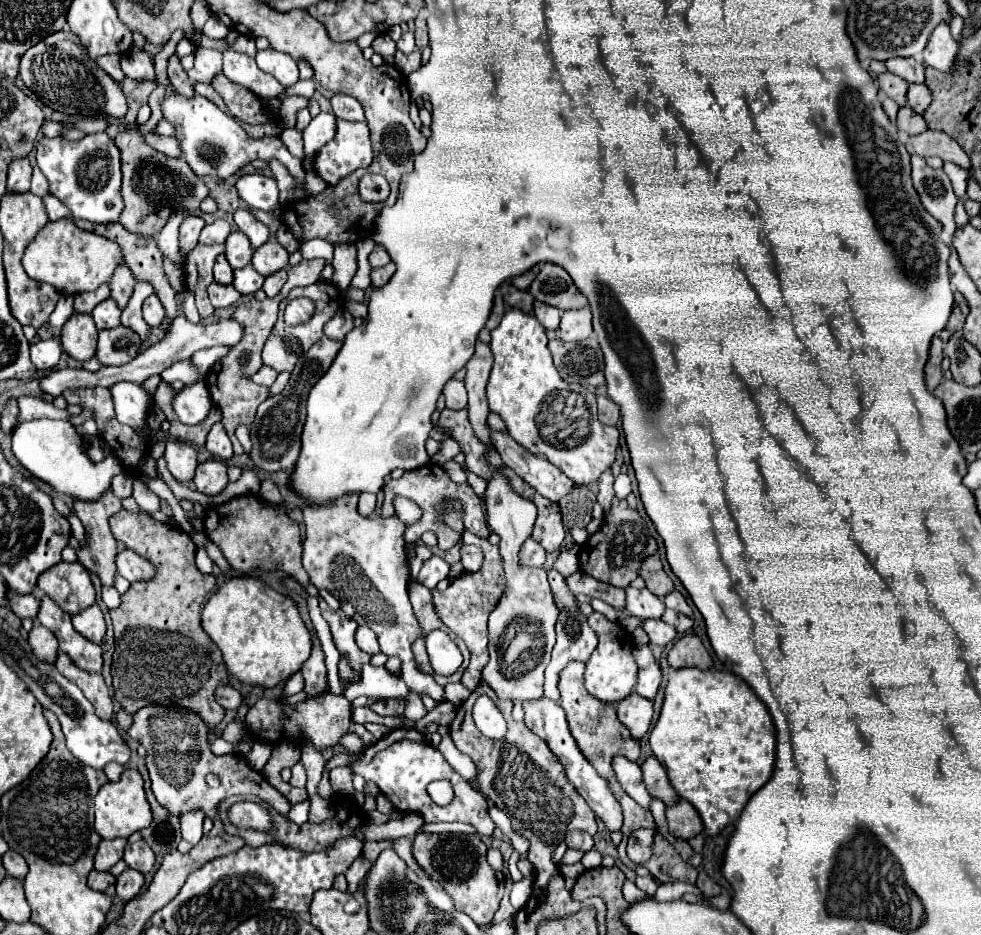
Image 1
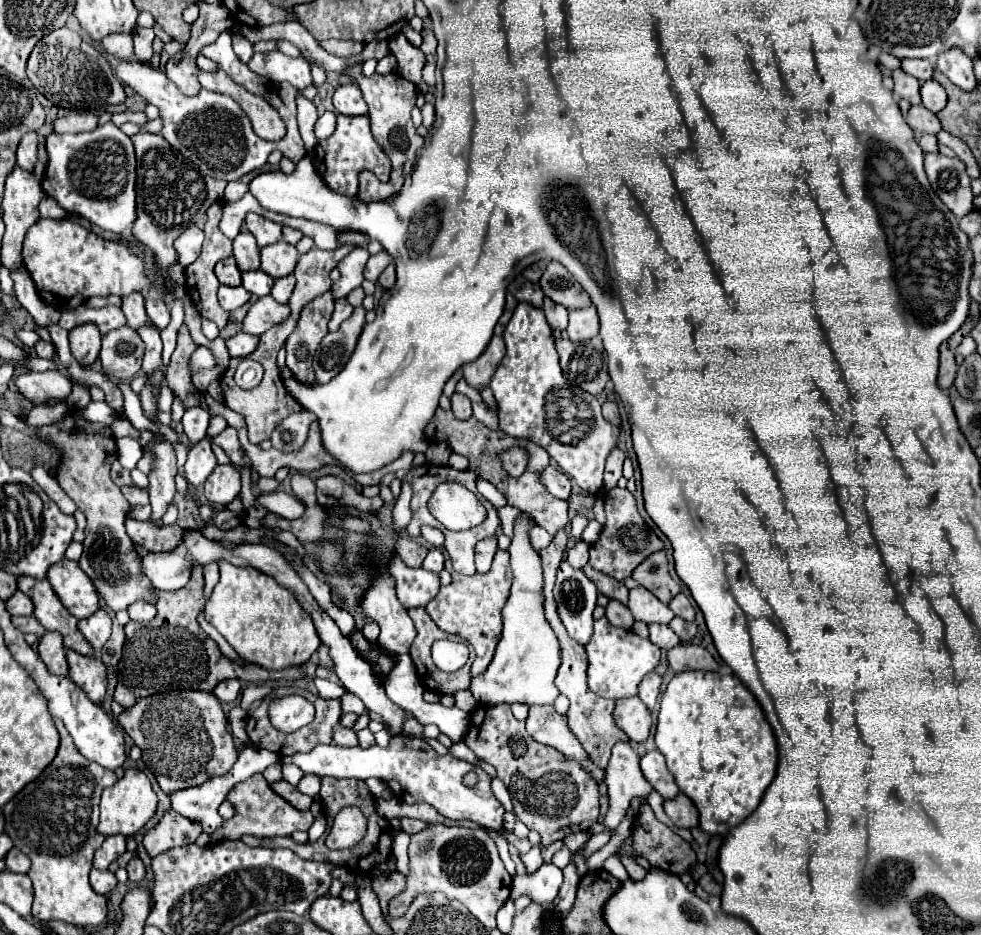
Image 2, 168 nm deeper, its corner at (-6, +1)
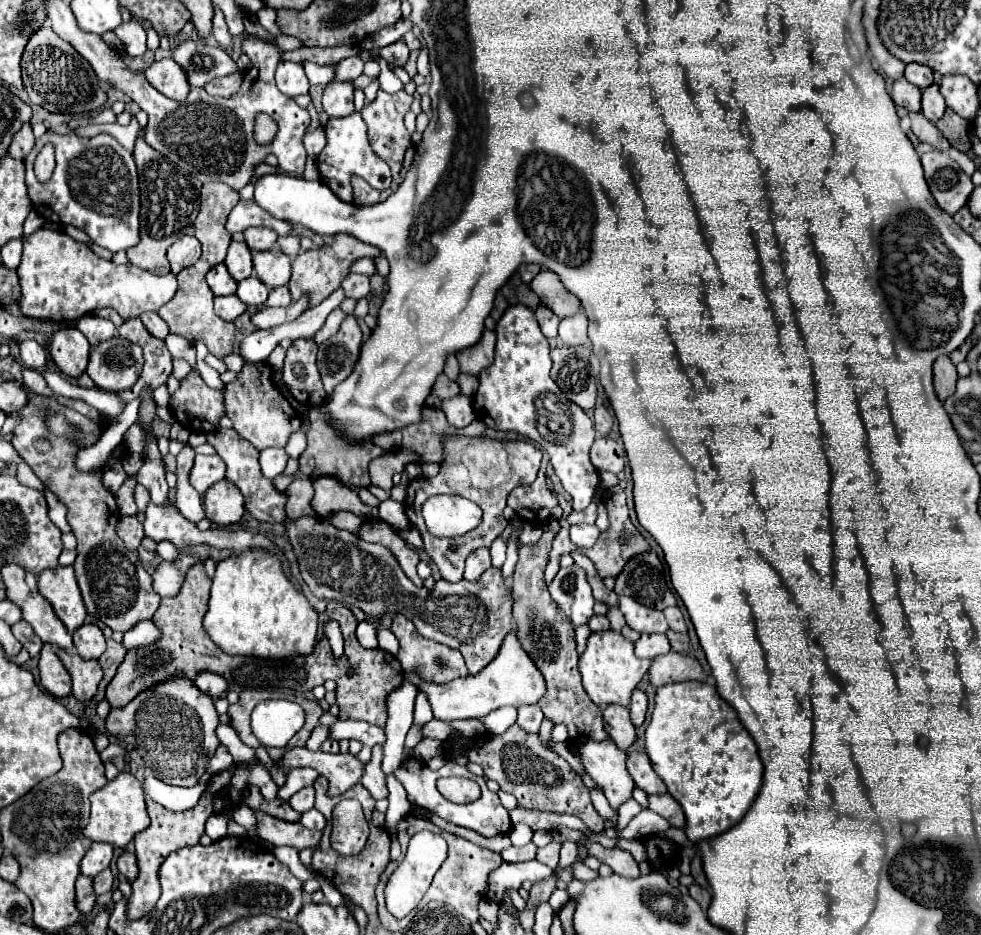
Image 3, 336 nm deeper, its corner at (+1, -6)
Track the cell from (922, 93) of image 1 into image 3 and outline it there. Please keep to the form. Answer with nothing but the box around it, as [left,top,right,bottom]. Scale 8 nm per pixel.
[923,83,947,121]

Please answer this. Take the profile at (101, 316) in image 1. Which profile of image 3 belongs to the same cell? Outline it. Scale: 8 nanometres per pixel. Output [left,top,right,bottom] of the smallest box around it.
[77,315,115,345]

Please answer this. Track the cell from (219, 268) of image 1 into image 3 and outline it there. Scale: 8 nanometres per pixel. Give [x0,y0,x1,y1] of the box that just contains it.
[207,263,237,295]

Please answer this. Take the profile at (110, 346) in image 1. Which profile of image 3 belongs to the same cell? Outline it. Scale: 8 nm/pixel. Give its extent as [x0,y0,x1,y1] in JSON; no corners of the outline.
[87,341,143,391]

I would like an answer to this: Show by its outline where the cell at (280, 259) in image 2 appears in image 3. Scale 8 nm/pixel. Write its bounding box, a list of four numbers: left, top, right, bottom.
[253,247,291,289]

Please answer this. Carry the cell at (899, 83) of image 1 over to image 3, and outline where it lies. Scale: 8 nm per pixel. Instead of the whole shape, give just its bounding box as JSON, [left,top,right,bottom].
[891,77,923,111]

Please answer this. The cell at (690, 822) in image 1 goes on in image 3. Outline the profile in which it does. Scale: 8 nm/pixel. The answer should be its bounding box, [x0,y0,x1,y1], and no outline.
[649,793,685,827]

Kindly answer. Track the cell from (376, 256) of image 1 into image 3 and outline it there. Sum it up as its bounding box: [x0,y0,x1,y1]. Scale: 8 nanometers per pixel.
[341,273,369,301]

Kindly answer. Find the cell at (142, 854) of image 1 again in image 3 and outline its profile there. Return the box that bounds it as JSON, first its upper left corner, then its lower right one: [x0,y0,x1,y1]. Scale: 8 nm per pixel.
[93,871,113,895]

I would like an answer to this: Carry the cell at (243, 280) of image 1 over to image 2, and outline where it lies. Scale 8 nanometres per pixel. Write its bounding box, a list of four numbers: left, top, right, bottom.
[242,270,274,296]

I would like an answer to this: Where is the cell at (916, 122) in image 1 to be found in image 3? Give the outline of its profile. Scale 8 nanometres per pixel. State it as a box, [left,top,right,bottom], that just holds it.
[909,113,951,151]

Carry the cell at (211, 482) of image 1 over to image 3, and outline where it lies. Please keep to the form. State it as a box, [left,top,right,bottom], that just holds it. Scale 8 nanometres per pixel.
[203,479,245,527]

